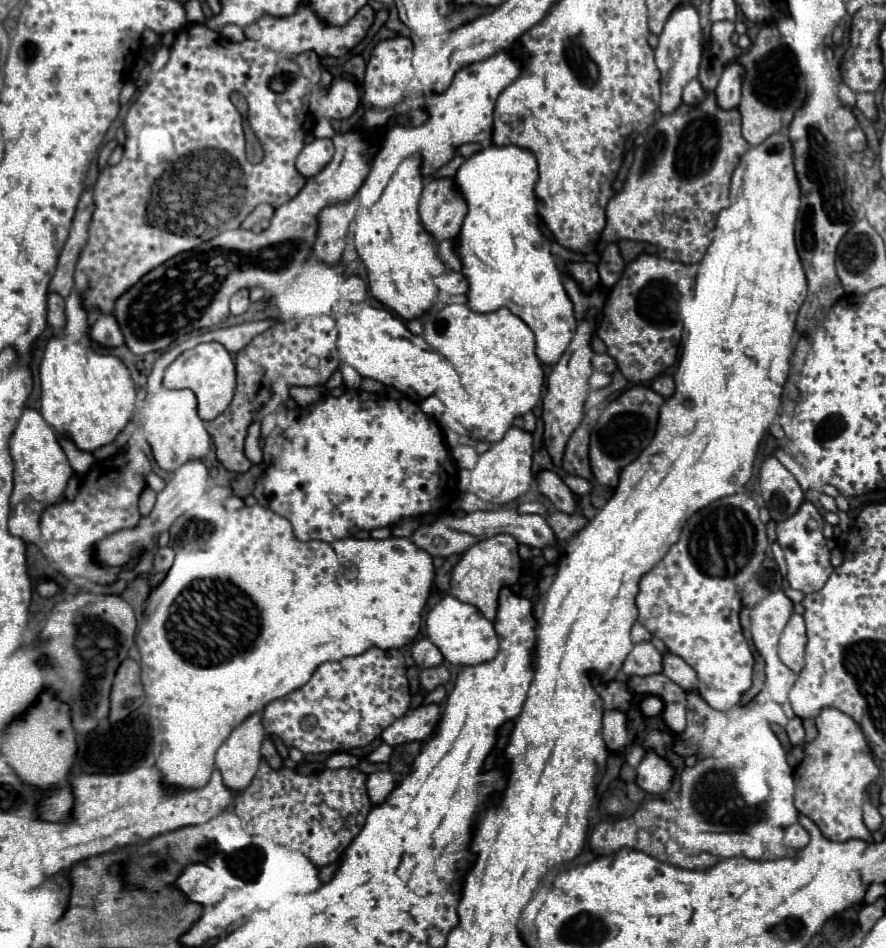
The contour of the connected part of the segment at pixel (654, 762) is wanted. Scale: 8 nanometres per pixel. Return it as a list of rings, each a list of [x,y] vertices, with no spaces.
[[[649,748],[637,770],[637,786],[649,794],[665,794],[673,786],[675,768],[673,764]]]

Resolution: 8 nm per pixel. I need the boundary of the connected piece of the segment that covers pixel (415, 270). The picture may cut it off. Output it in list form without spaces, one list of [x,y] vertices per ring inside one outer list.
[[[411,156],[403,160],[389,184],[383,188],[379,202],[371,208],[360,208],[354,217],[353,262],[359,260],[367,266],[369,290],[383,306],[391,308],[403,320],[415,320],[427,312],[429,304],[437,302],[439,288],[433,278],[449,268],[439,258],[439,242],[423,228],[419,218],[419,198],[423,190],[423,178],[419,172],[421,158]]]

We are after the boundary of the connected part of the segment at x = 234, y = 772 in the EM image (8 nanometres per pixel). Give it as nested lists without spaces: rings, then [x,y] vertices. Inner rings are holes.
[[[253,714],[243,724],[239,724],[217,750],[215,768],[221,772],[223,784],[231,792],[243,792],[257,774],[257,768],[261,764],[259,748],[263,736],[265,730],[261,724],[261,716]]]

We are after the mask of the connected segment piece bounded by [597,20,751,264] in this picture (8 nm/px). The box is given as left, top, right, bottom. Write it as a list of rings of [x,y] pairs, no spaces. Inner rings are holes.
[[[713,22],[699,70],[699,74],[703,74],[699,80],[709,88],[707,100],[697,104],[695,110],[681,104],[677,112],[661,116],[649,126],[645,142],[635,152],[623,190],[607,204],[607,224],[601,232],[597,252],[601,252],[609,242],[629,238],[651,242],[657,246],[661,258],[683,264],[699,262],[701,256],[705,256],[713,240],[717,212],[729,206],[729,176],[733,174],[741,154],[751,148],[741,136],[739,112],[717,108],[713,94],[717,80],[725,70],[725,62],[741,52],[739,46],[731,44],[733,32],[733,22]]]

